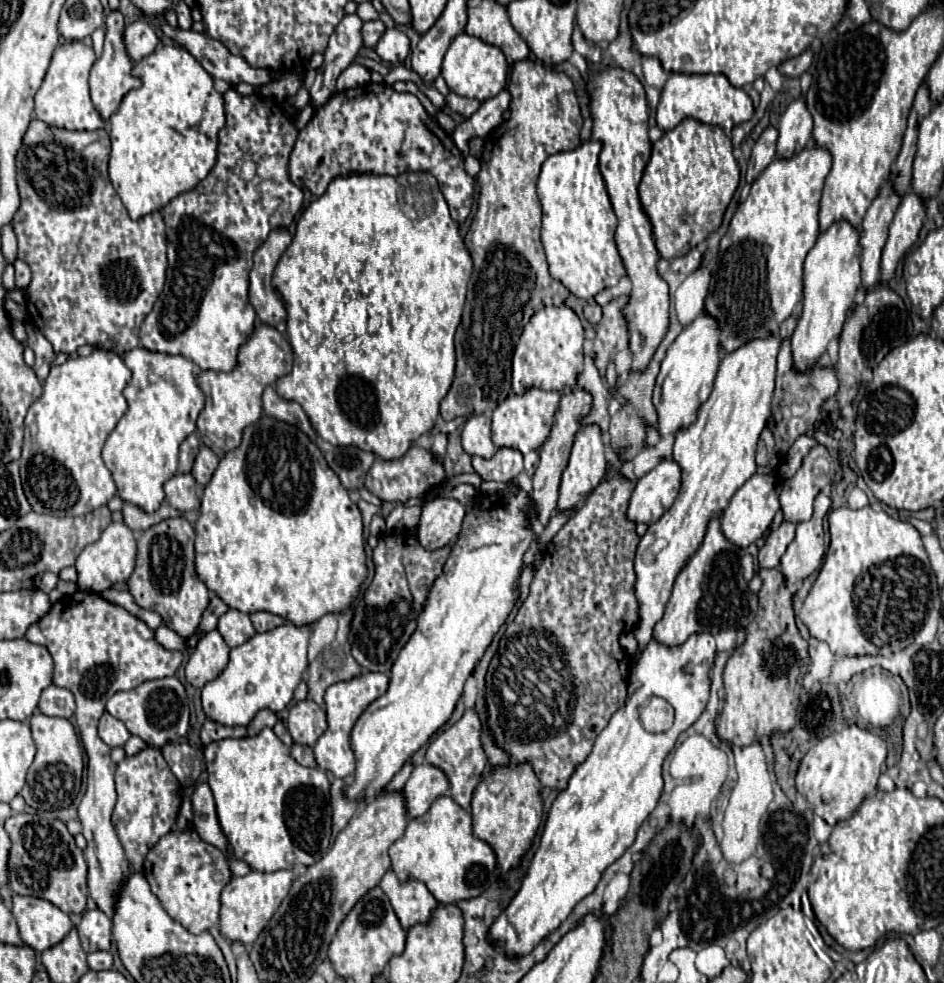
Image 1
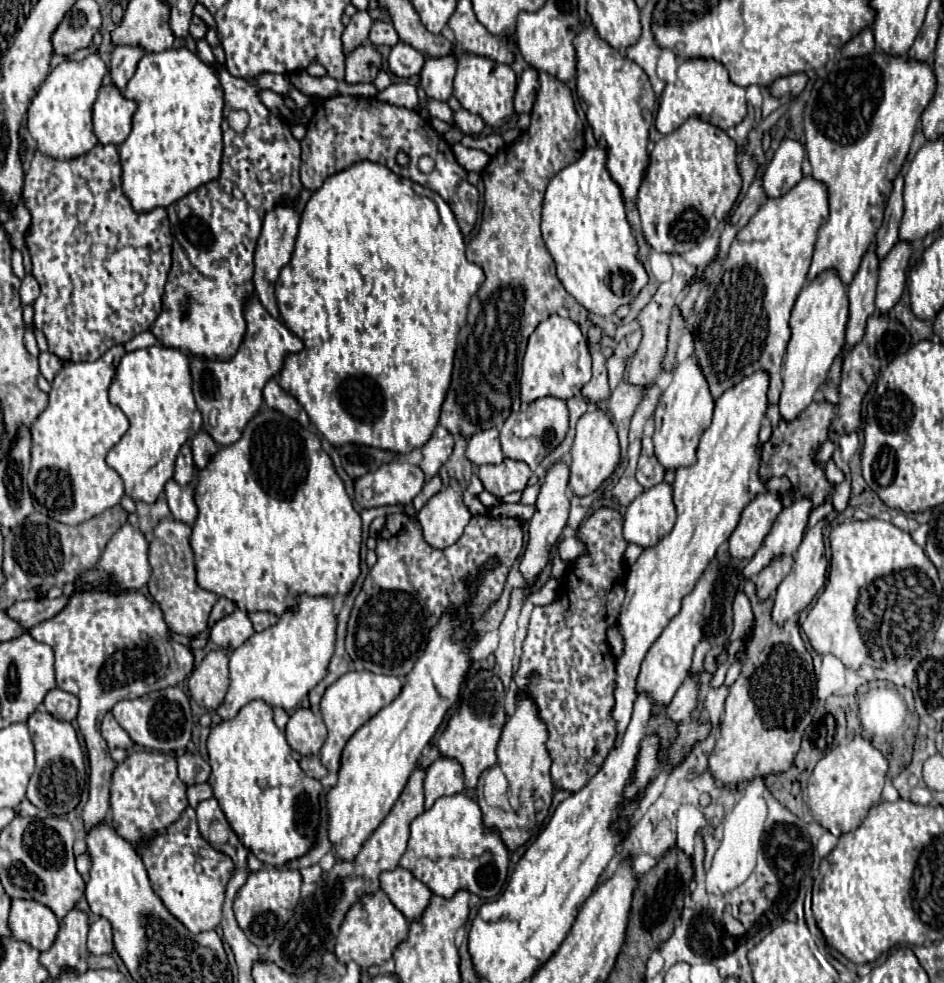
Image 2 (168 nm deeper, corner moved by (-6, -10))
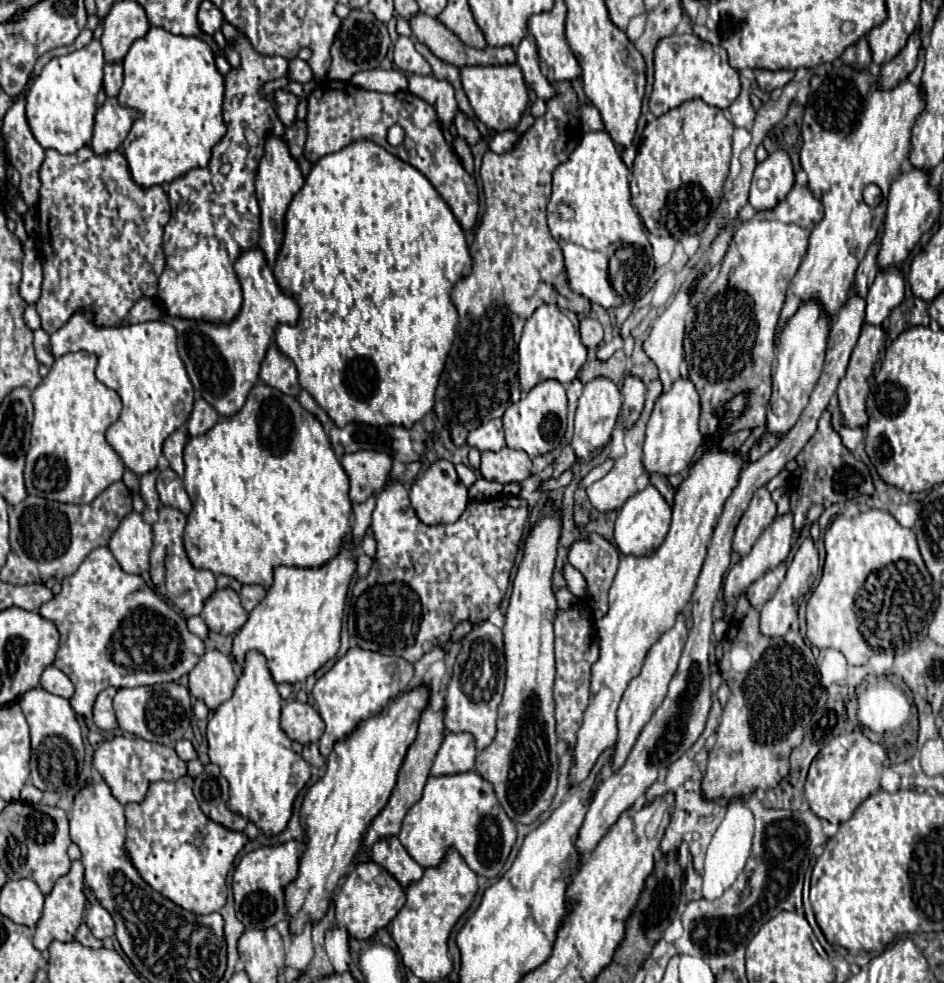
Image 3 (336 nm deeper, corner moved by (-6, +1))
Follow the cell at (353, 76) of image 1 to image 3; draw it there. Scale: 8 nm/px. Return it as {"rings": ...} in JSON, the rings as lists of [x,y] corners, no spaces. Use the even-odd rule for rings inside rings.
{"rings":[[[366,8],[350,10],[350,16],[346,20],[342,20],[342,28],[330,50],[332,52],[332,68],[328,72],[328,78],[348,82],[356,72],[378,68],[388,52],[388,46],[390,46],[388,30],[380,20],[376,20],[376,16],[372,16],[370,10],[366,10]]]}

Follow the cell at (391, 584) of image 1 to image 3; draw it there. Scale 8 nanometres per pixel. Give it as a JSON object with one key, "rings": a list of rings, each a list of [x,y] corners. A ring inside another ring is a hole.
{"rings":[[[388,484],[376,500],[372,514],[372,530],[378,542],[374,564],[368,576],[360,578],[352,590],[352,608],[348,614],[348,634],[356,646],[386,656],[400,656],[408,662],[416,662],[428,648],[434,648],[450,640],[454,628],[468,620],[480,624],[500,606],[508,582],[510,570],[516,562],[516,554],[524,534],[524,522],[528,520],[528,504],[524,498],[500,494],[492,500],[472,500],[466,512],[454,524],[424,526],[408,500],[408,490],[400,484]]]}

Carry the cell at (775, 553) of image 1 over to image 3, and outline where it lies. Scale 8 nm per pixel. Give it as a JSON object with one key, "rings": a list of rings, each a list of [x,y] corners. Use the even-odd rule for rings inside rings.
{"rings":[[[780,562],[776,568],[768,570],[760,580],[752,582],[746,590],[746,596],[748,596],[750,604],[754,608],[760,608],[776,592],[780,582],[784,580],[784,574],[786,574],[786,562]]]}

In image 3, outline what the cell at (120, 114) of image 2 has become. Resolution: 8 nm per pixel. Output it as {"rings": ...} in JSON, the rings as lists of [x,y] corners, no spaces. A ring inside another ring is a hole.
{"rings":[[[106,98],[94,116],[94,134],[90,142],[92,150],[96,154],[118,150],[136,118],[140,118],[140,114],[132,108],[120,106],[118,98]]]}

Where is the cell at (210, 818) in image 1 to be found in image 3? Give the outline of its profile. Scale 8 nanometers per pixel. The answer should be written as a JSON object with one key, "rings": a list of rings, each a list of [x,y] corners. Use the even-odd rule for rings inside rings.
{"rings":[[[206,764],[204,772],[194,780],[194,796],[202,808],[202,812],[216,824],[224,824],[224,828],[232,832],[244,832],[248,820],[230,812],[226,806],[228,800],[228,782],[222,778],[218,766]]]}

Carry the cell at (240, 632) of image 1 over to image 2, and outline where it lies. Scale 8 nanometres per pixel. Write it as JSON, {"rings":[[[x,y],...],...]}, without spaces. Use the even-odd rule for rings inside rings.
{"rings":[[[232,611],[230,615],[222,617],[220,621],[216,621],[210,627],[210,641],[218,647],[218,649],[230,649],[234,651],[236,647],[240,647],[250,635],[254,633],[252,623],[248,619],[246,611]]]}

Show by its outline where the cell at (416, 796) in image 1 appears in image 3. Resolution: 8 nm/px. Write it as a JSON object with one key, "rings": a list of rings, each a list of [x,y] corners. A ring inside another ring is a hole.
{"rings":[[[466,732],[462,734],[446,734],[436,760],[432,764],[432,776],[450,776],[450,774],[462,774],[470,772],[474,768],[476,748],[474,738]]]}

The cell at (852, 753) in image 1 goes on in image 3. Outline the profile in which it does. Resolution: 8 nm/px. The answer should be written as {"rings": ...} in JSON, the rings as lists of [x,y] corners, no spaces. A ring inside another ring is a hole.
{"rings":[[[860,730],[840,734],[830,740],[812,760],[808,780],[806,780],[806,800],[818,818],[824,818],[837,826],[852,818],[856,808],[872,794],[880,790],[882,764],[886,760],[886,750],[870,742]]]}

